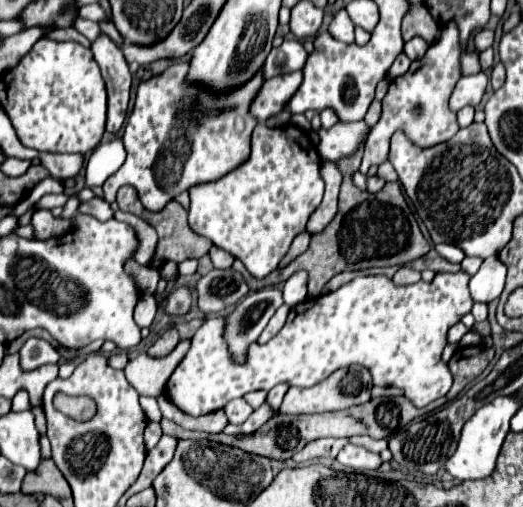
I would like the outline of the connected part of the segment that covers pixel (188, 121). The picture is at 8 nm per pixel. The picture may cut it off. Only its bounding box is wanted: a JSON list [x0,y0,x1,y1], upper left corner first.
[103,64,263,212]

